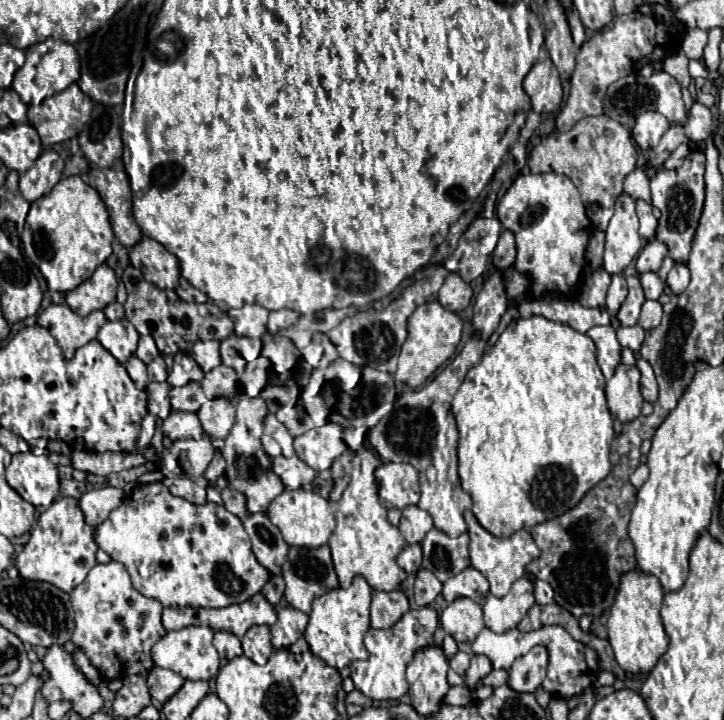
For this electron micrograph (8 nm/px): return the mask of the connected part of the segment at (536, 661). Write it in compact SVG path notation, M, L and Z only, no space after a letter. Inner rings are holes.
M544 645L532 647L526 655L514 661L510 669L510 679L508 685L514 691L520 693L534 693L546 675L546 665L548 665L548 651Z

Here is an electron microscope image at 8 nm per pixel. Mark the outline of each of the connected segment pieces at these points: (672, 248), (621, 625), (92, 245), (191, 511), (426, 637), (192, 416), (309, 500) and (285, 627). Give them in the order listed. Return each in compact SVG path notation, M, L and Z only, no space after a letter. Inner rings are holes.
M692 151L682 167L678 169L664 169L658 167L654 175L650 177L650 191L652 191L652 205L660 209L658 229L656 229L656 241L664 243L668 249L668 257L672 257L676 263L686 263L690 255L690 245L694 231L698 227L698 219L702 215L704 205L704 153Z
M638 569L626 573L616 595L616 603L608 617L608 641L614 649L618 665L626 673L650 673L660 655L668 649L668 635L662 627L660 605L664 599L664 589L654 575L640 575Z
M78 175L60 179L48 195L30 205L20 239L24 253L40 269L50 291L68 293L76 289L110 257L114 233L108 221L108 211L98 191L86 185Z
M162 483L138 485L120 507L116 507L104 523L94 529L94 541L114 561L120 561L130 577L134 589L142 595L160 601L164 607L228 607L232 603L244 603L252 595L260 593L270 579L266 567L262 567L252 555L248 535L242 521L228 513L224 505L204 503L194 505L182 497L170 495Z
M422 607L418 611L408 611L396 625L388 629L370 629L364 637L364 645L370 657L366 661L354 661L350 665L350 671L352 671L350 677L356 689L374 701L400 699L404 693L408 693L406 665L412 661L416 649L434 643L432 635L436 625L438 625L436 611L430 607Z
M172 411L162 425L162 431L172 441L188 439L188 437L200 439L204 435L198 415L196 413L182 413L182 411Z
M286 489L286 491L282 491L272 501L268 517L280 529L280 533L288 545L306 547L306 549L316 549L316 547L326 545L334 527L336 527L336 519L334 519L334 513L330 509L328 499L324 499L318 493L308 491L308 489L296 489L296 491Z
M280 607L276 623L270 627L274 649L290 647L292 643L296 643L302 637L306 625L308 625L306 613L294 609L294 607Z

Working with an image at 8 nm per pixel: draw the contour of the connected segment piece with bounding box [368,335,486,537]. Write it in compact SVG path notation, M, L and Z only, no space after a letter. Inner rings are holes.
M472 335L468 345L450 361L448 367L444 367L442 373L438 373L430 383L426 383L422 389L404 391L398 395L394 409L378 421L368 433L370 445L376 449L382 461L398 461L398 463L410 463L420 473L420 501L418 507L428 511L434 519L434 527L446 533L448 537L458 537L466 531L464 511L472 507L472 499L468 493L460 487L458 477L458 455L456 455L456 443L458 443L458 429L454 415L450 411L450 401L458 387L462 385L466 373L470 367L474 367L482 359L482 349L486 347L486 341L482 341L478 335ZM428 469L434 469L436 479L428 479Z

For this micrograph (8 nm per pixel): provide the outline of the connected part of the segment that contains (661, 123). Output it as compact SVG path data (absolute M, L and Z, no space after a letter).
M646 111L636 117L632 137L642 151L652 151L658 147L658 141L668 131L668 127L670 127L670 123L666 121L664 115L656 113L656 111Z

